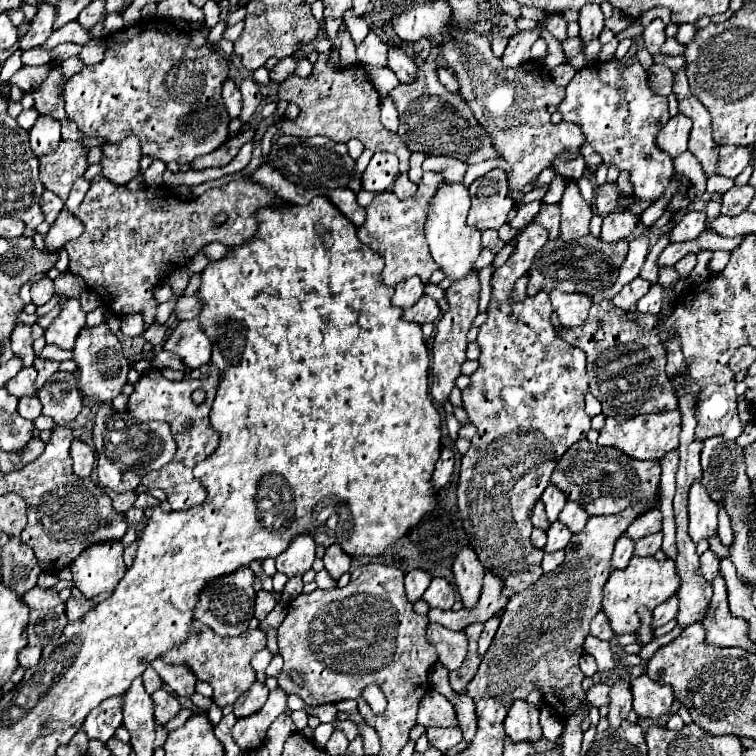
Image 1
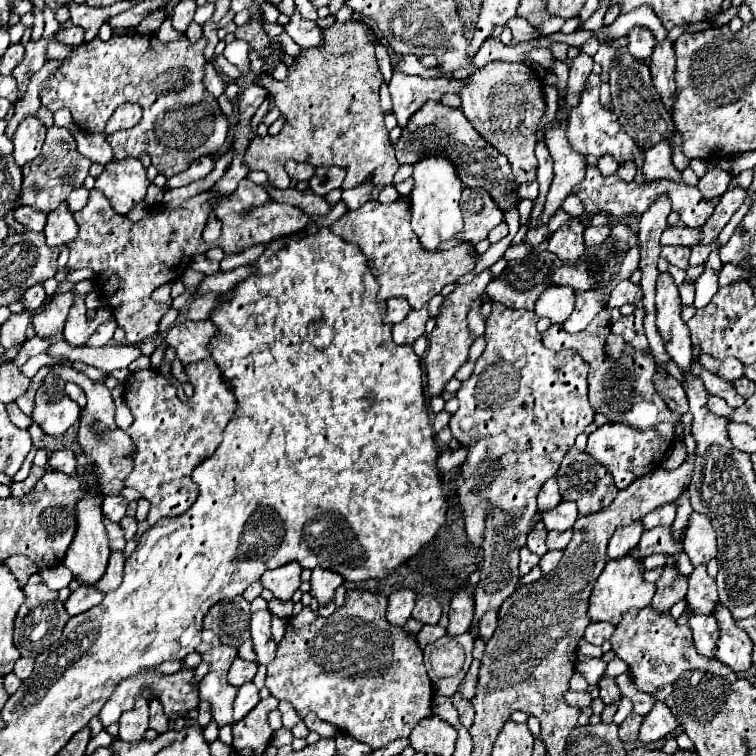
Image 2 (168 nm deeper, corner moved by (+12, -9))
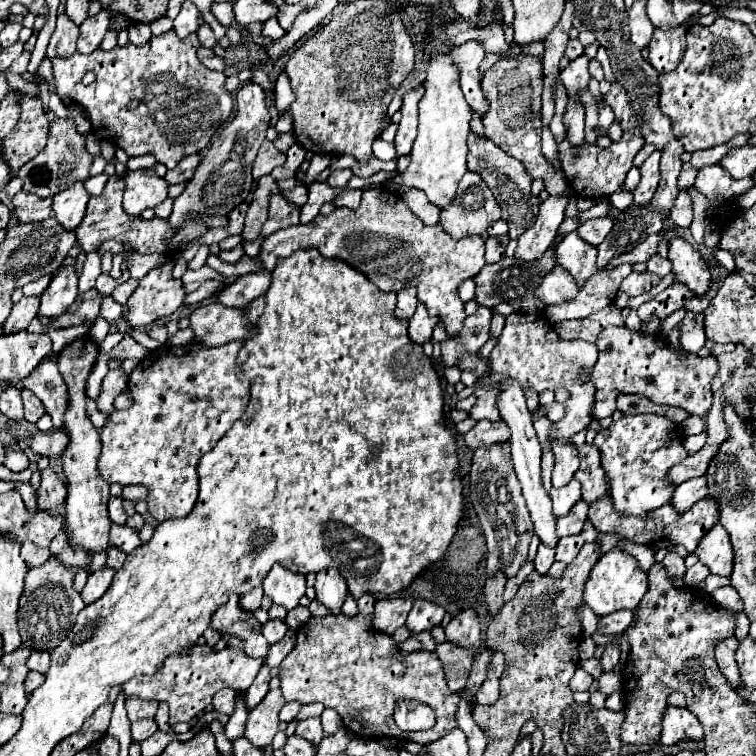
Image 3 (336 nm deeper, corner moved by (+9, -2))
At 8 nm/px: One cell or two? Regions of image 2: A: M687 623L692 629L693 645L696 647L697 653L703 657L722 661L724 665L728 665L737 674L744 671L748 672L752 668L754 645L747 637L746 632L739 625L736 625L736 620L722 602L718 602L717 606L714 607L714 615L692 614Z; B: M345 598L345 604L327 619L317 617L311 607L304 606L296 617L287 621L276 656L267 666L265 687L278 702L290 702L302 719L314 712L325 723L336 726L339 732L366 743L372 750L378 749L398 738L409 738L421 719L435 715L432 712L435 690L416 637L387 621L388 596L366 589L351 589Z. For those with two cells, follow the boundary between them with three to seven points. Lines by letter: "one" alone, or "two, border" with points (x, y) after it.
A: two, border (714, 615), (718, 626), (718, 638), (713, 648), (715, 658)
B: one

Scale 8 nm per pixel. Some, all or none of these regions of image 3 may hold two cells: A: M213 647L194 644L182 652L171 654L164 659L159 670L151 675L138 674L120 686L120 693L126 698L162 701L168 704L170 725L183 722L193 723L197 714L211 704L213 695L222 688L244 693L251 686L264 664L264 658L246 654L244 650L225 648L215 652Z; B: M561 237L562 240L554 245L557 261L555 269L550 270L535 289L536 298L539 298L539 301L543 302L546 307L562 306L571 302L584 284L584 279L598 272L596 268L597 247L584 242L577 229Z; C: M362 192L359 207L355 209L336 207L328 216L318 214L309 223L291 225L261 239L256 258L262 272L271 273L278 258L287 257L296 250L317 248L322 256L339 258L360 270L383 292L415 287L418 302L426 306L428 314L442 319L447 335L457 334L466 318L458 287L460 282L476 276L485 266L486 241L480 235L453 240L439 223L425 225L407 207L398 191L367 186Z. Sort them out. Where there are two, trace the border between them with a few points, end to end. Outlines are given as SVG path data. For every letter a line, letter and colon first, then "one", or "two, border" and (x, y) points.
A: one
B: two, border (557, 264), (569, 274), (580, 286)
C: one

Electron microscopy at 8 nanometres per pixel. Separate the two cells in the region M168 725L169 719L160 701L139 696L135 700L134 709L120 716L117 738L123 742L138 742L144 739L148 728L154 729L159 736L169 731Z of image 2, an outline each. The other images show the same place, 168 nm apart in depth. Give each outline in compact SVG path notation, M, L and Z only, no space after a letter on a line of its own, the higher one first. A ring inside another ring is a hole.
M144 696L136 698L134 709L120 716L118 739L123 742L138 742L144 739L144 733L149 728L149 706L149 699Z
M151 699L149 702L149 728L154 729L158 736L168 732L169 719L166 717L160 701Z

